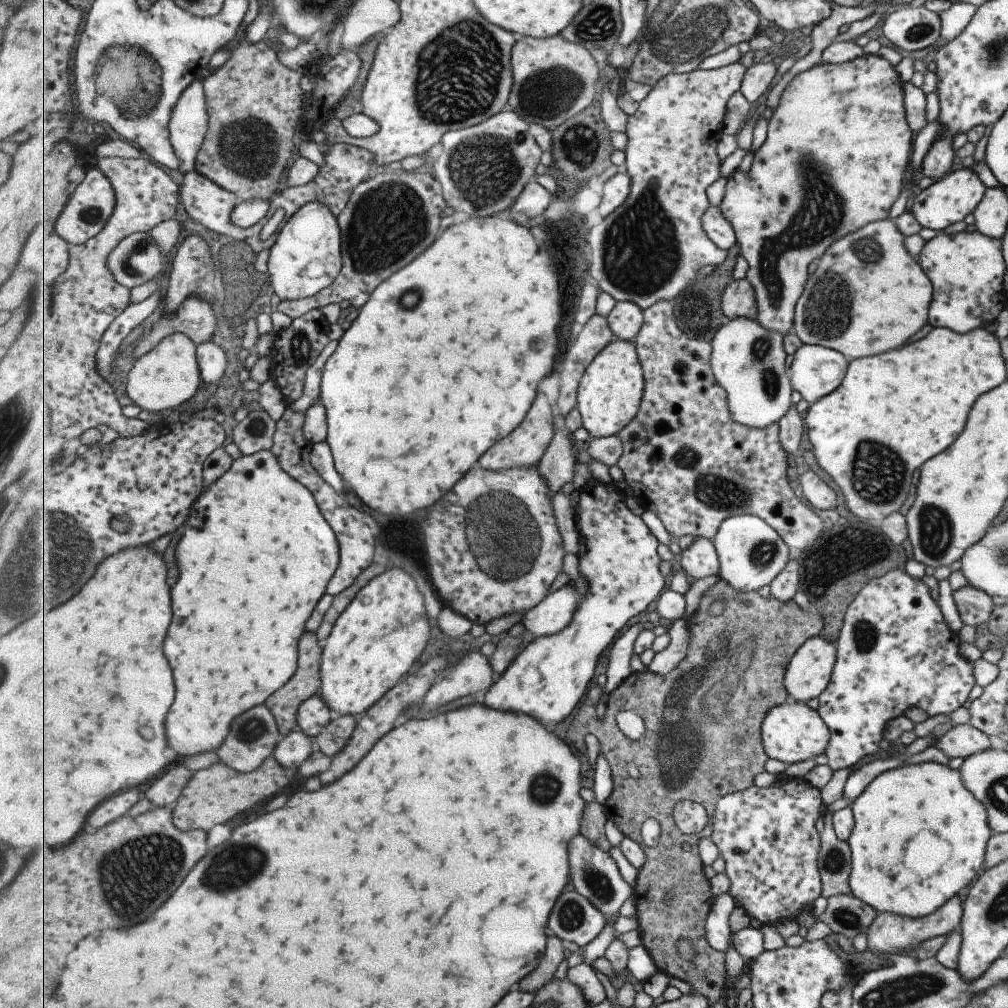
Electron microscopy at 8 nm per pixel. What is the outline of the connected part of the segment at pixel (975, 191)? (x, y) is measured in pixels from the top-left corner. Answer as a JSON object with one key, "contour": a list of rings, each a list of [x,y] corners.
{"contour":[[[967,167],[949,171],[947,176],[933,181],[923,190],[917,190],[911,204],[910,213],[923,228],[942,231],[949,225],[962,221],[979,204],[986,187],[979,181],[975,171]]]}

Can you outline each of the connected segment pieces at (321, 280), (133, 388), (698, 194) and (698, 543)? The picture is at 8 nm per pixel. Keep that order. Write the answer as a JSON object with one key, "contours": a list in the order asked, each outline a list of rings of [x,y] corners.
{"contours":[[[[319,201],[302,206],[278,231],[268,260],[272,290],[281,301],[307,299],[319,294],[340,276],[344,266],[343,239],[338,216]]],[[[173,333],[166,336],[149,354],[136,360],[126,379],[126,394],[143,410],[163,412],[191,400],[201,384],[198,344],[188,335]]],[[[741,62],[718,69],[697,69],[690,73],[673,73],[668,77],[662,78],[649,93],[649,96],[640,102],[640,109],[629,116],[626,133],[628,134],[628,143],[624,148],[625,152],[625,166],[627,172],[632,178],[632,189],[629,198],[625,201],[622,207],[619,207],[615,212],[612,212],[608,217],[603,218],[600,224],[591,228],[589,236],[587,236],[587,244],[589,246],[589,272],[591,276],[597,280],[598,286],[602,292],[611,294],[615,300],[631,301],[637,303],[643,310],[656,305],[659,301],[675,300],[681,292],[685,293],[689,285],[695,283],[697,274],[703,266],[707,264],[720,265],[725,262],[728,257],[728,251],[717,246],[716,242],[709,238],[705,232],[703,217],[710,209],[711,204],[707,194],[708,188],[721,176],[721,160],[718,154],[718,144],[722,138],[724,130],[724,120],[726,117],[726,110],[729,99],[737,91],[742,89],[742,82],[748,68],[745,68]]],[[[698,537],[689,549],[681,552],[680,564],[683,570],[695,578],[707,578],[720,574],[720,555],[712,539]]]]}

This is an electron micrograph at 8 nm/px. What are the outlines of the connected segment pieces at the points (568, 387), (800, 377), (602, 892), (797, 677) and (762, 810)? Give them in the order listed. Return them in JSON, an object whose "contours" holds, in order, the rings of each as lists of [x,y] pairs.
{"contours":[[[[595,313],[581,329],[574,344],[563,355],[564,363],[559,369],[560,387],[557,404],[566,416],[578,408],[579,382],[596,356],[615,339],[608,317]]],[[[801,345],[793,355],[794,360],[789,369],[792,385],[794,390],[798,391],[801,398],[809,405],[827,396],[844,380],[848,362],[836,350],[821,345]]],[[[577,835],[570,843],[571,887],[588,898],[605,916],[619,916],[625,900],[634,894],[634,888],[623,878],[617,861],[611,853],[601,850],[586,836]]],[[[817,635],[808,638],[793,655],[785,673],[784,683],[791,700],[805,702],[818,697],[829,680],[829,672],[835,662],[835,646]]],[[[787,778],[770,787],[755,784],[742,791],[724,795],[717,803],[717,814],[712,818],[714,833],[711,838],[717,844],[726,862],[726,873],[731,879],[730,893],[751,918],[762,925],[776,925],[787,919],[795,919],[819,896],[819,870],[817,852],[819,836],[815,820],[821,816],[823,806],[819,789],[811,788],[805,780]]]]}

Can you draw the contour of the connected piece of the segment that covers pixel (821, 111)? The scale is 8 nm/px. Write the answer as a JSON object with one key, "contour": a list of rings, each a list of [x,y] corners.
{"contour":[[[864,54],[859,58],[839,64],[821,62],[813,68],[801,72],[799,76],[791,81],[791,84],[788,84],[778,107],[773,110],[772,117],[768,121],[766,143],[754,152],[749,173],[743,174],[743,172],[736,169],[728,177],[726,195],[720,209],[723,211],[725,218],[732,222],[736,230],[738,243],[742,248],[742,255],[750,264],[747,279],[753,283],[756,292],[760,310],[758,321],[766,329],[777,331],[782,335],[787,334],[787,332],[791,333],[795,329],[796,306],[801,298],[801,290],[803,290],[803,284],[805,284],[805,278],[807,278],[807,266],[809,266],[811,260],[819,258],[832,242],[839,240],[841,237],[860,229],[870,222],[888,218],[889,209],[901,192],[902,185],[908,175],[905,170],[907,170],[907,158],[909,158],[911,141],[914,135],[905,118],[903,99],[902,83],[897,77],[894,66],[879,55]]]}

